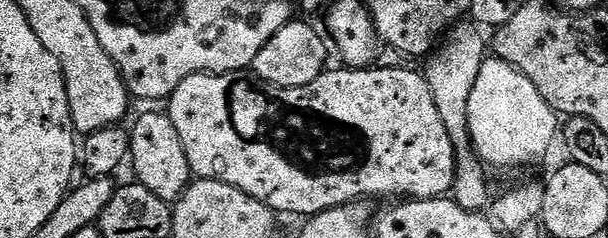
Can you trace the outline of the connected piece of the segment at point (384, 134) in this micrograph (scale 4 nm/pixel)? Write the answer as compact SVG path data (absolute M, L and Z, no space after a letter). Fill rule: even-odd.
M386 66L383 70L378 70L379 68L367 68L364 70L352 70L349 68L341 69L342 70L329 69L316 78L314 82L302 87L279 87L278 85L272 85L272 83L260 79L255 72L249 69L233 70L231 74L189 74L188 77L178 85L176 92L170 94L168 99L168 105L170 105L170 107L168 107L168 113L172 120L172 124L176 124L176 132L180 132L180 141L184 143L184 152L188 156L191 175L197 176L198 178L220 180L224 184L232 184L236 188L240 188L240 192L248 192L248 196L260 200L269 210L275 211L279 215L306 214L305 216L313 216L320 212L324 212L325 210L343 206L349 202L375 200L374 198L378 197L390 198L386 200L417 200L420 198L441 198L449 195L454 189L454 177L457 172L457 162L454 159L454 145L452 144L452 136L448 136L448 128L444 128L444 120L440 120L440 112L436 109L436 104L432 100L432 88L428 88L425 77L423 77L419 71L417 74L414 70L397 70L394 66Z

